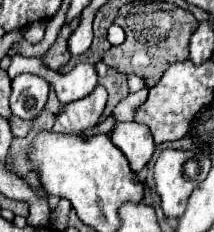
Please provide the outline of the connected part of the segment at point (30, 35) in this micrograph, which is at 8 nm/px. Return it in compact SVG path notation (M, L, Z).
M36 21L24 28L24 38L31 44L39 43L44 35L46 29L45 21Z

